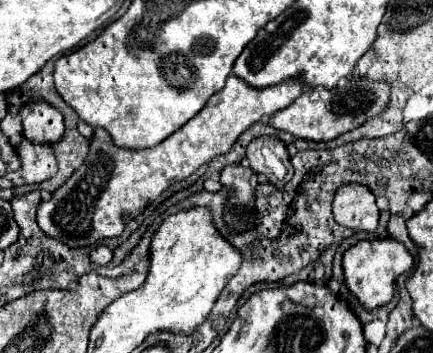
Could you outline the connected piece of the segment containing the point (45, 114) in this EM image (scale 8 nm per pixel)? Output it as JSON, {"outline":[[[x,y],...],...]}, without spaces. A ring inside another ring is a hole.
{"outline":[[[30,101],[20,109],[22,135],[36,143],[56,143],[64,133],[62,113],[46,101]]]}

